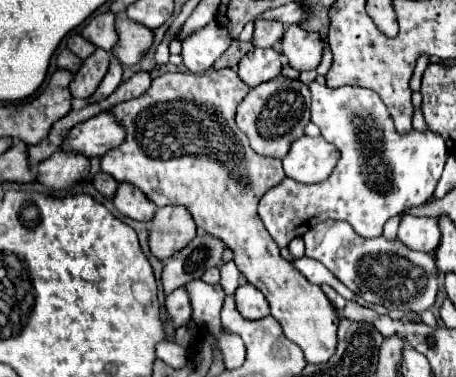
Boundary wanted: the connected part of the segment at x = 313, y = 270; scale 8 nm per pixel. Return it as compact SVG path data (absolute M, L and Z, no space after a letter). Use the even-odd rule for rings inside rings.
M304 256L304 258L294 258L292 264L294 264L294 268L300 270L310 282L314 282L314 284L330 284L330 286L336 288L336 292L340 292L342 296L346 296L348 300L354 300L354 292L348 290L348 286L340 284L340 280L336 280L336 278L332 276L332 272L330 272L326 266L322 266L318 260Z

